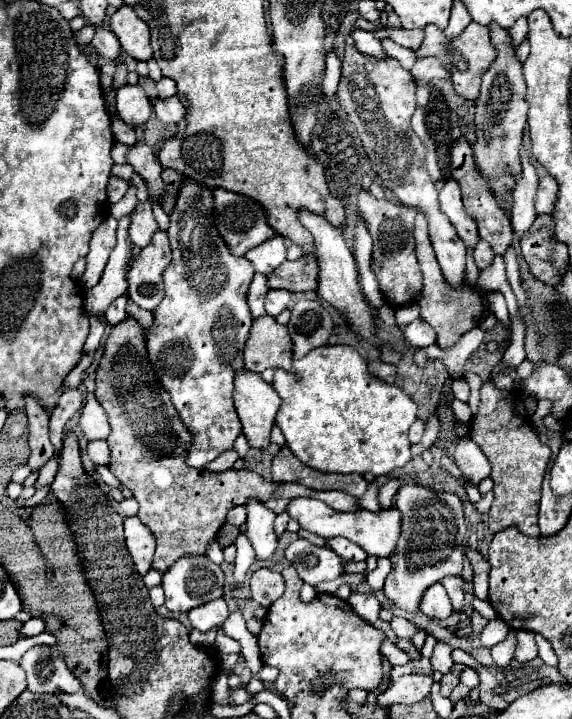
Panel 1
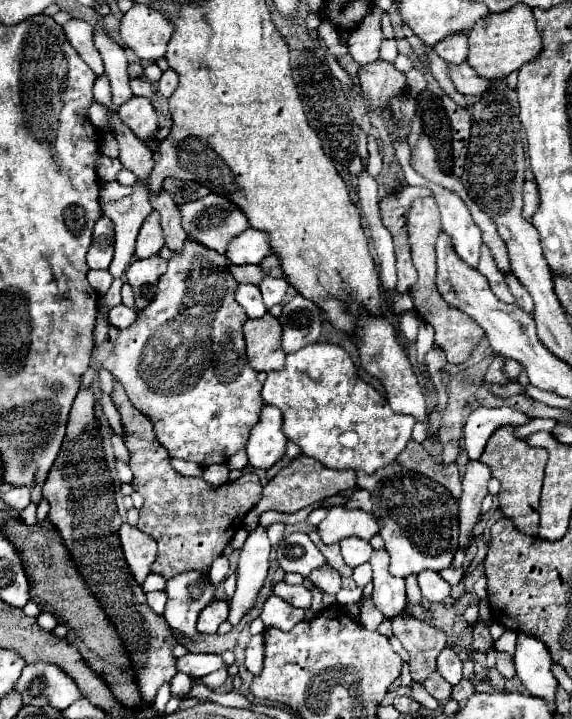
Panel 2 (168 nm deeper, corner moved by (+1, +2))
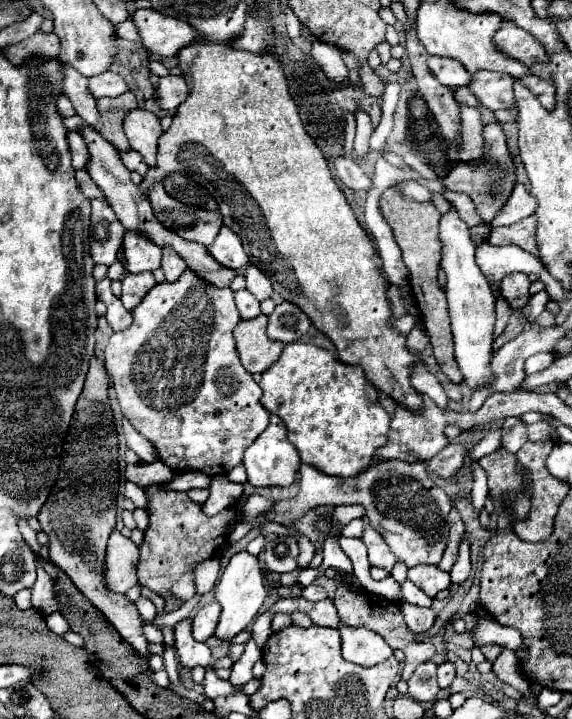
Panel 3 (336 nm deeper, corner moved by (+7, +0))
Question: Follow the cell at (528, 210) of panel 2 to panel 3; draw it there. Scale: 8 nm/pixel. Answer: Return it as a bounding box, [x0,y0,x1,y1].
[493,184,537,226]

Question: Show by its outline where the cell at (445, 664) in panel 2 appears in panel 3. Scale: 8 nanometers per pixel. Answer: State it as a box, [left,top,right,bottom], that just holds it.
[437,662,455,688]

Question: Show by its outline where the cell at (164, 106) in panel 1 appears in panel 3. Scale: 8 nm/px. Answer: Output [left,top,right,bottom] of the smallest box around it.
[89,72,127,98]

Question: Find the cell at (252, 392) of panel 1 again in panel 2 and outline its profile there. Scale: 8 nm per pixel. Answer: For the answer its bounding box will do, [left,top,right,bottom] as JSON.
[245,404,287,470]

